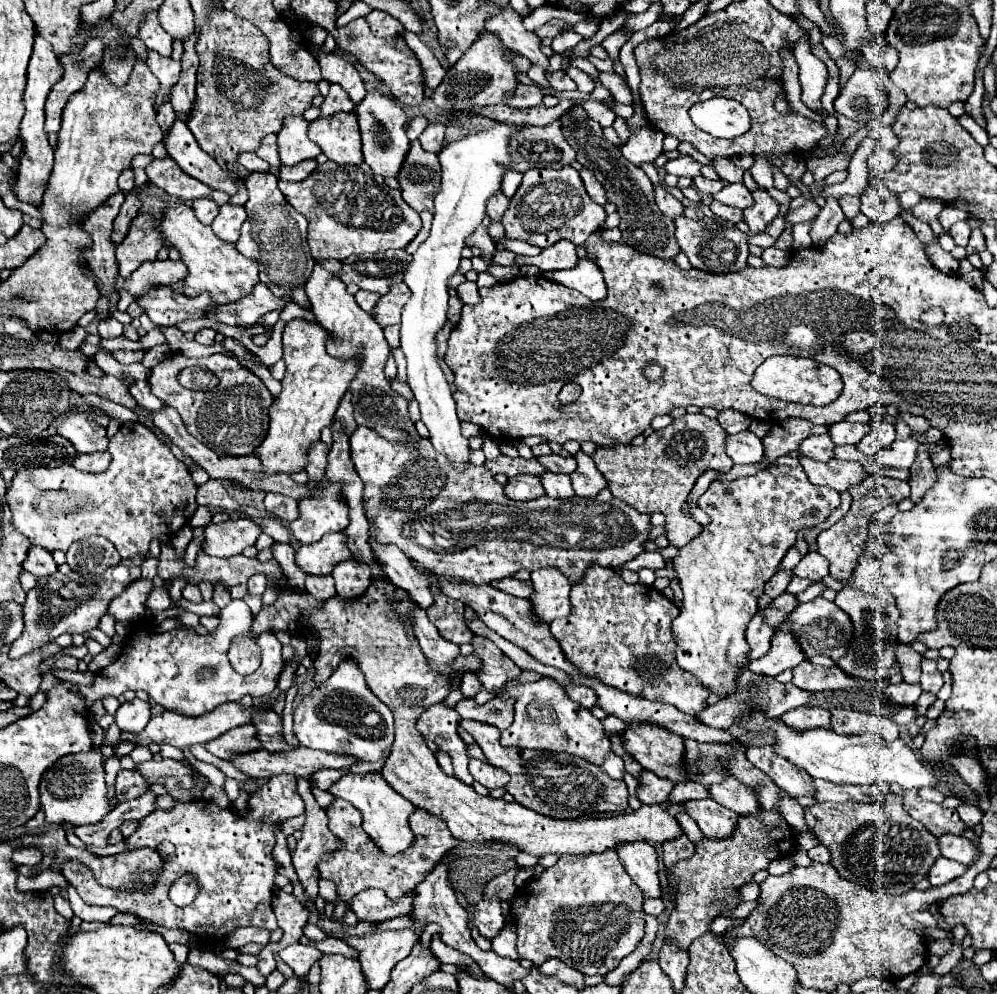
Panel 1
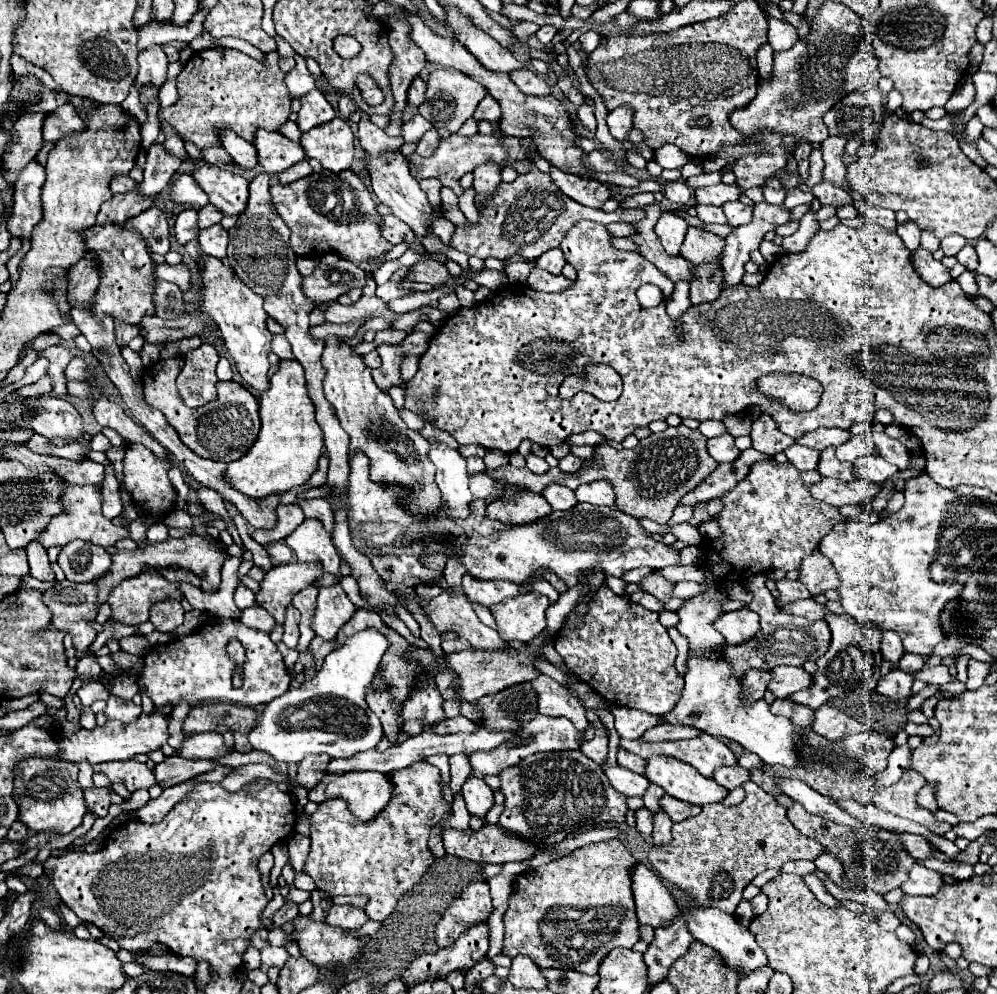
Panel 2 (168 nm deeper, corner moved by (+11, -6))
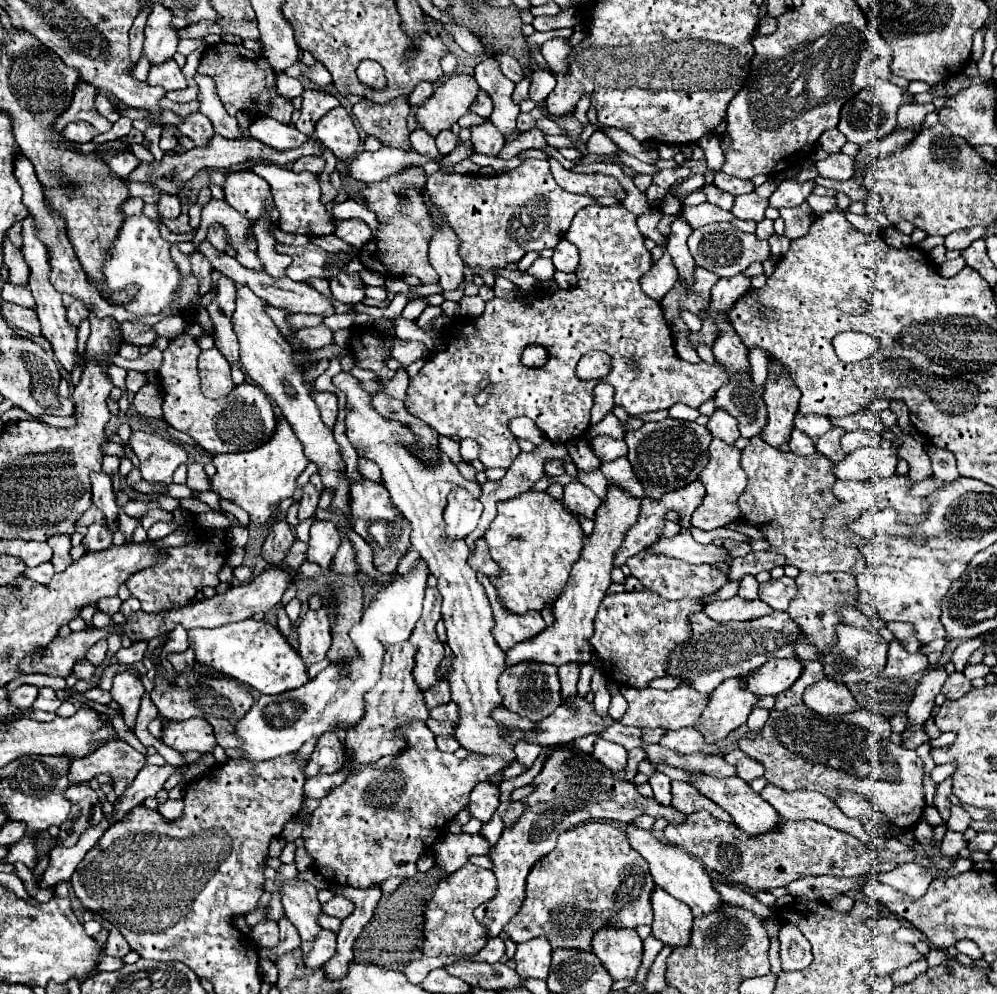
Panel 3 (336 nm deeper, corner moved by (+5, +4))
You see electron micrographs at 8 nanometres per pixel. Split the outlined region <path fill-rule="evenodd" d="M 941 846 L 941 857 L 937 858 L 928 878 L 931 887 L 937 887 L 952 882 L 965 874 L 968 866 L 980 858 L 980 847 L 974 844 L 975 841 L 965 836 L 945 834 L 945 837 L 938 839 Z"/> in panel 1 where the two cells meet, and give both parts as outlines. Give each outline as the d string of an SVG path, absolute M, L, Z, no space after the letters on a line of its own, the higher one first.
M945 834L945 837L938 839L938 842L941 846L941 857L961 862L966 867L971 866L977 858L980 858L978 844L974 844L975 841L965 836Z
M939 857L931 870L929 870L928 878L926 878L931 887L937 887L952 882L955 878L960 878L965 874L968 867L961 862L953 861L949 858Z

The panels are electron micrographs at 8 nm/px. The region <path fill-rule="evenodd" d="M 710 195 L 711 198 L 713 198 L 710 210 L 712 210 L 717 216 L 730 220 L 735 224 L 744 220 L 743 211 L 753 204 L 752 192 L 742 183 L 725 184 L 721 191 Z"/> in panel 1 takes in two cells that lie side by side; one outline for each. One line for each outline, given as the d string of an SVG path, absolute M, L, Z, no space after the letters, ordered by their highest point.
M742 183L725 184L721 191L710 195L713 201L743 211L753 204L752 192Z
M713 201L710 206L710 210L713 211L717 216L723 217L726 220L730 220L732 223L737 224L744 220L743 210L739 208L726 206L726 204L720 204L720 202Z

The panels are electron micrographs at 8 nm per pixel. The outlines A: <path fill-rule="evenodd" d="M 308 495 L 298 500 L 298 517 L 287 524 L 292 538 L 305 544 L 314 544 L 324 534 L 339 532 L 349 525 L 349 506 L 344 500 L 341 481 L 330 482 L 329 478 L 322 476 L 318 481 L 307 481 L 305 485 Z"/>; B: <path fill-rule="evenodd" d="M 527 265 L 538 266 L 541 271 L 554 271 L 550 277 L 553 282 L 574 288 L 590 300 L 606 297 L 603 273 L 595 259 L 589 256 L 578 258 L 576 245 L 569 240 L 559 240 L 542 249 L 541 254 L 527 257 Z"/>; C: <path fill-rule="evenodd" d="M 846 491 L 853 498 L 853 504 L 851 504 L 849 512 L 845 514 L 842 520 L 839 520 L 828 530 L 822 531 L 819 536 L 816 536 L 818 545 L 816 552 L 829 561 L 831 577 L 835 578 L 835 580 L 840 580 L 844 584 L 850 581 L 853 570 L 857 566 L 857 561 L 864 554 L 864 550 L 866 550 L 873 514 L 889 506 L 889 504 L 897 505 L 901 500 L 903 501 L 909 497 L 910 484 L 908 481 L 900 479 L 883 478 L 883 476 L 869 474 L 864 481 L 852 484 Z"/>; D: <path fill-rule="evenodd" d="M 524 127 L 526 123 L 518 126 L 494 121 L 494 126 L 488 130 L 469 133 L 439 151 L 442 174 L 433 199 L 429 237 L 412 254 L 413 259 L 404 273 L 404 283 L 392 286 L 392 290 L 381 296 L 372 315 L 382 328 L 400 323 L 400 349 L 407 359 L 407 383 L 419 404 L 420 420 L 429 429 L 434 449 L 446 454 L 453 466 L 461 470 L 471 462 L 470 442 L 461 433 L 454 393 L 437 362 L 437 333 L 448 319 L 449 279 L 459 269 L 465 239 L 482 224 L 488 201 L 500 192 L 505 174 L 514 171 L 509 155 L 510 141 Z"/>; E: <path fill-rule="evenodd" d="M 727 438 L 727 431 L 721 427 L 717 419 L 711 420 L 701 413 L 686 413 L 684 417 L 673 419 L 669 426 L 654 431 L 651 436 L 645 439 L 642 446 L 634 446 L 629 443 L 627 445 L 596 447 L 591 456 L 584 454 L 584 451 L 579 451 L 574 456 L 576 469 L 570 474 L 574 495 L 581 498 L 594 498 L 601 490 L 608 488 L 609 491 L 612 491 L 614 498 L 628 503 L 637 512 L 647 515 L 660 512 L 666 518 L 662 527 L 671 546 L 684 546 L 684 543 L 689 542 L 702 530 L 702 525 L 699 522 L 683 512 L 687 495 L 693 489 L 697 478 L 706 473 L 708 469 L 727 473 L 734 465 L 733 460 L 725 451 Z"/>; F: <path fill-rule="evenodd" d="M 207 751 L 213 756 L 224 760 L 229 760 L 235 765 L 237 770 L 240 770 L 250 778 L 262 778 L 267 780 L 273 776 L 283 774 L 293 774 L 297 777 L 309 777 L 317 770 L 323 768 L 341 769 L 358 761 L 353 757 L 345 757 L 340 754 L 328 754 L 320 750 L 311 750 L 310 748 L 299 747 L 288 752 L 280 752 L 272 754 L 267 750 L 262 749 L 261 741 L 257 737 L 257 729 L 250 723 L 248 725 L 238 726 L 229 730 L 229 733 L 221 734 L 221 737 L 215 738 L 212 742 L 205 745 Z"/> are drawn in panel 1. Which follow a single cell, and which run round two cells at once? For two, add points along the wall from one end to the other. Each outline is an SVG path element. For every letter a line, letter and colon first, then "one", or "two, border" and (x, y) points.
A: one
B: two, border (580, 259), (573, 267), (556, 269), (554, 271)
C: one
D: two, border (404, 282), (411, 294), (402, 306), (400, 322)
E: two, border (591, 456), (593, 464), (606, 482), (606, 487)
F: two, border (261, 749), (237, 753), (227, 759)

